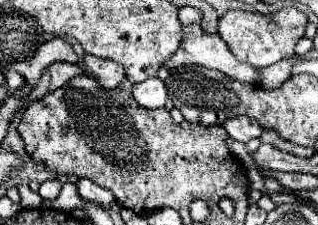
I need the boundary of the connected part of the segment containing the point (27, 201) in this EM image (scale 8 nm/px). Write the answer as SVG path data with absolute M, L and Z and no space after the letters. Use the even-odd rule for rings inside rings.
M19 185L19 195L21 197L21 206L23 209L37 208L41 206L42 198L37 195L37 192L31 191L29 185Z

